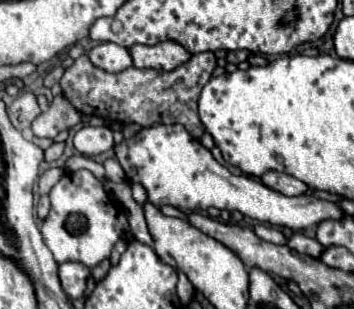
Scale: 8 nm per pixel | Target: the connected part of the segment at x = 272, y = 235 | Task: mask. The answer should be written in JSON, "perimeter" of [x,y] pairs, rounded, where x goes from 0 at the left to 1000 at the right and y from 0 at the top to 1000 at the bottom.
{"perimeter":[[[726,725],[726,731],[720,731],[720,757],[726,757],[737,777],[771,783],[771,790],[811,790],[811,770],[799,764],[794,744],[766,738],[766,731],[749,731],[749,725]]]}

